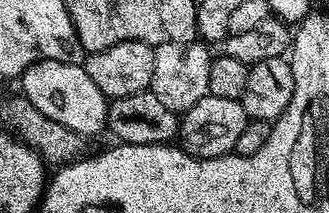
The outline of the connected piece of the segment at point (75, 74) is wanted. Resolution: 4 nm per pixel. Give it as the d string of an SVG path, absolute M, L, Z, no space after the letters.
M38 60L20 77L21 95L27 96L44 114L44 118L52 118L52 122L60 122L68 130L76 130L76 134L93 138L107 131L106 115L110 109L107 96L102 93L100 86L88 78L82 64L65 64L55 60Z

